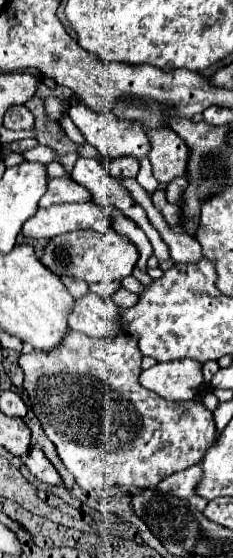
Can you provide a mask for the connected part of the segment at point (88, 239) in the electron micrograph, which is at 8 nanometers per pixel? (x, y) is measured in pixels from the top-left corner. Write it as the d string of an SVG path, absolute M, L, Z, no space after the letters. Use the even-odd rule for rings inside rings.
M110 229L106 235L100 235L96 231L74 231L52 237L40 261L56 275L68 275L92 285L132 275L132 269L138 261L138 251L126 237L118 235L114 229Z

